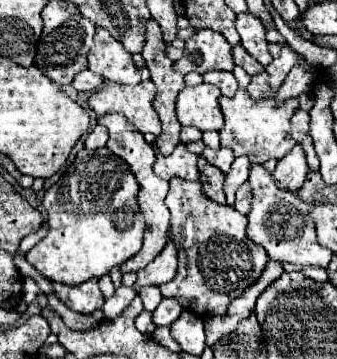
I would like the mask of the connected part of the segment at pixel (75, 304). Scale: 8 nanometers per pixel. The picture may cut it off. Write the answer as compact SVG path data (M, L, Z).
M87 280L81 286L65 286L53 282L57 298L71 310L79 314L91 314L103 306L103 296L97 280Z

